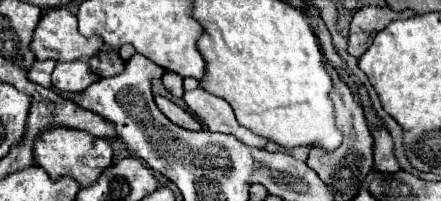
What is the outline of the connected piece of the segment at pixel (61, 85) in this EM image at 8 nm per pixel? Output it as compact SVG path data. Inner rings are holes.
M86 60L58 62L52 72L52 84L56 86L56 90L66 90L66 92L80 92L98 80L100 76L92 72Z

